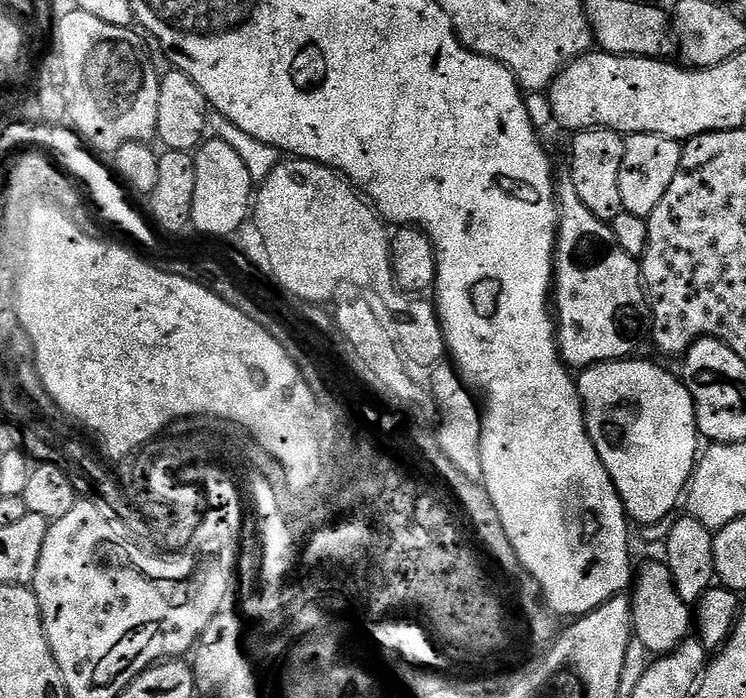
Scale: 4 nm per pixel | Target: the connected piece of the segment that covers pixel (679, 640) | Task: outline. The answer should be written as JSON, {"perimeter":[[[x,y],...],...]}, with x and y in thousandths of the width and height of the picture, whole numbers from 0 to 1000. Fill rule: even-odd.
{"perimeter":[[[894,807],[869,808],[859,819],[857,815],[850,825],[845,858],[847,903],[855,923],[866,933],[879,934],[874,937],[894,937],[924,915],[926,905],[922,904],[929,904],[930,900],[930,877],[924,865],[914,862]]]}

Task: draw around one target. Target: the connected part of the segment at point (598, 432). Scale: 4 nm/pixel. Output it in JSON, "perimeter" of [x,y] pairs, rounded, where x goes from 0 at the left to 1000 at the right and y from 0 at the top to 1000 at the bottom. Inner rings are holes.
{"perimeter":[[[843,513],[840,516],[819,516],[811,521],[798,521],[795,527],[782,529],[775,539],[775,554],[777,559],[777,572],[783,574],[783,606],[788,609],[788,626],[796,633],[796,639],[802,645],[802,650],[807,656],[807,662],[812,668],[812,673],[818,679],[818,685],[823,691],[823,696],[828,702],[828,708],[834,713],[834,725],[840,734],[843,746],[858,749],[858,754],[883,751],[885,746],[894,746],[895,739],[906,728],[906,721],[913,721],[914,712],[918,709],[922,691],[928,685],[928,676],[933,672],[936,663],[936,649],[941,642],[941,626],[938,615],[933,612],[933,583],[930,582],[930,570],[925,564],[925,559],[917,550],[916,543],[910,537],[906,539],[901,533],[894,533],[890,527],[883,527],[879,521],[873,521],[869,516],[853,516],[854,513]]]}

